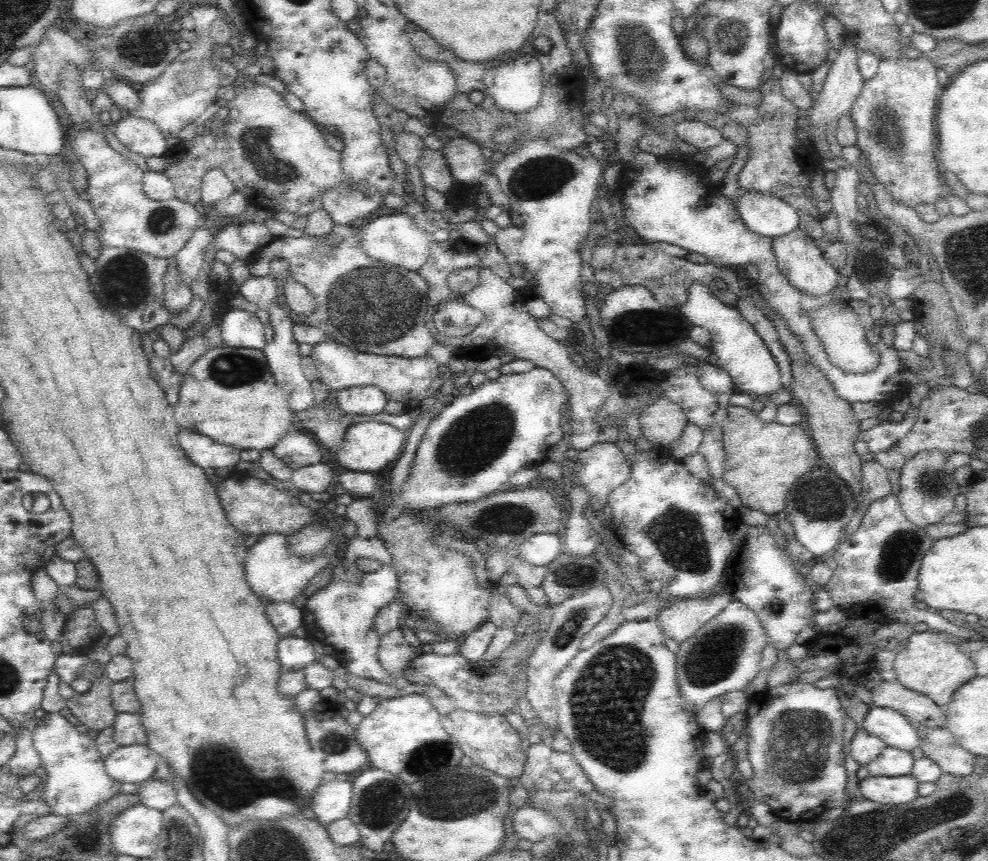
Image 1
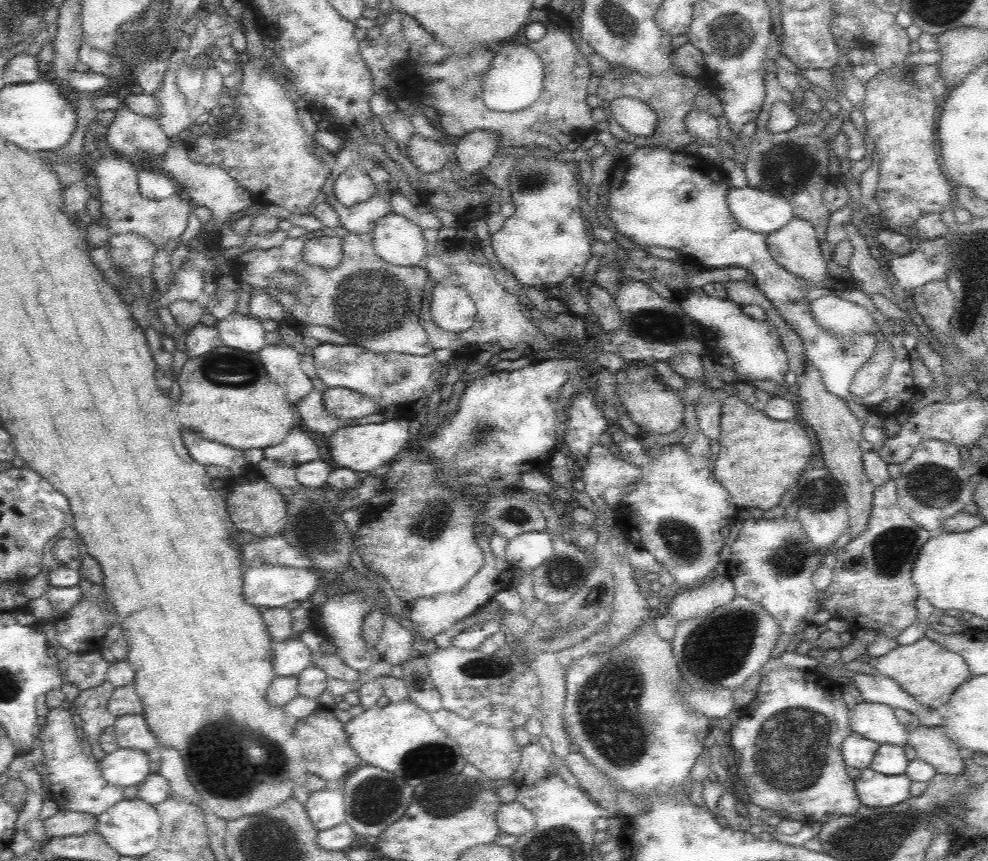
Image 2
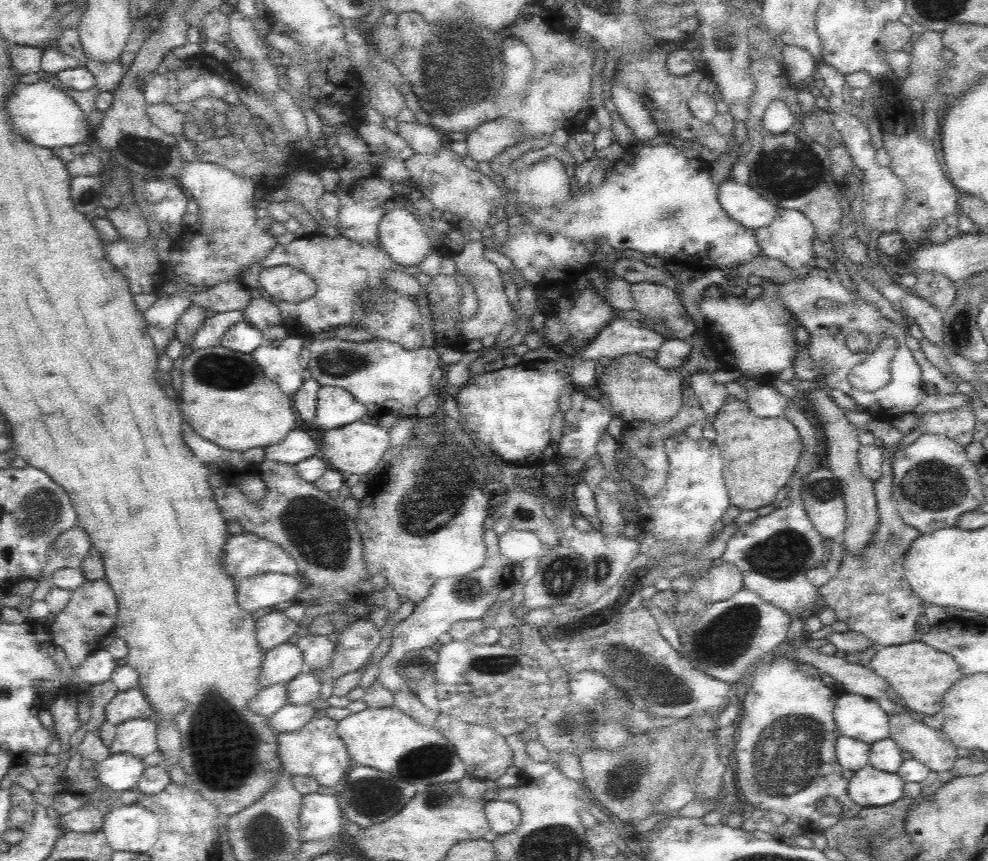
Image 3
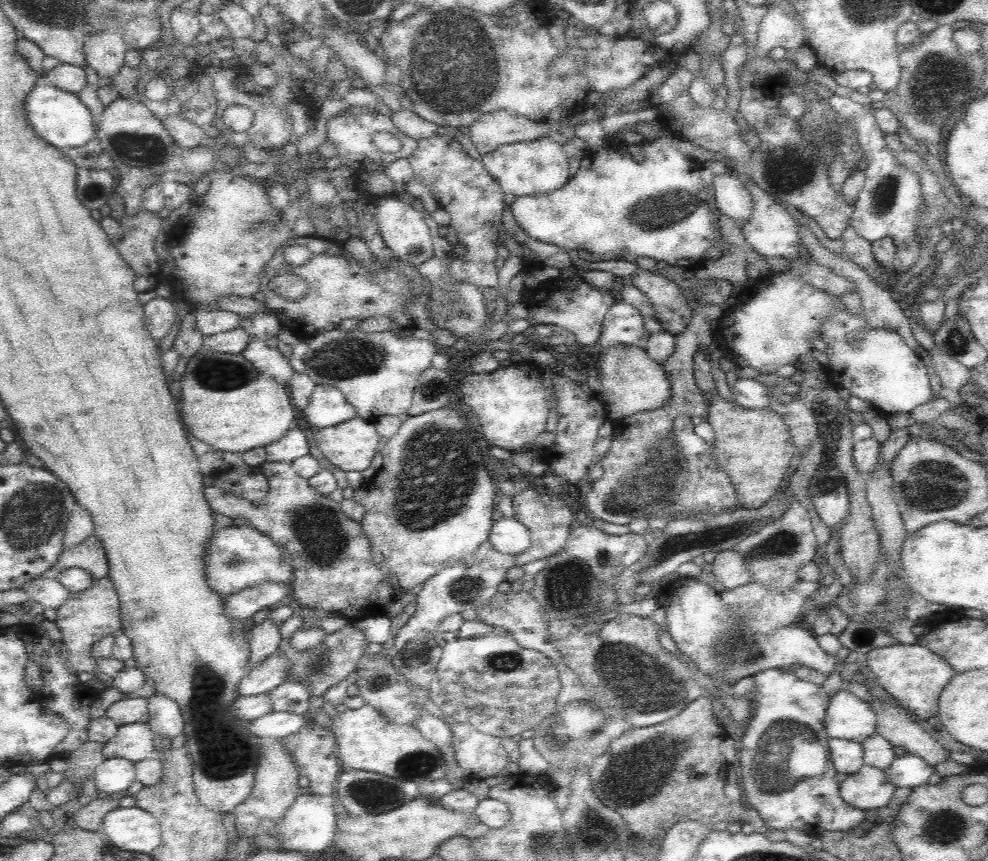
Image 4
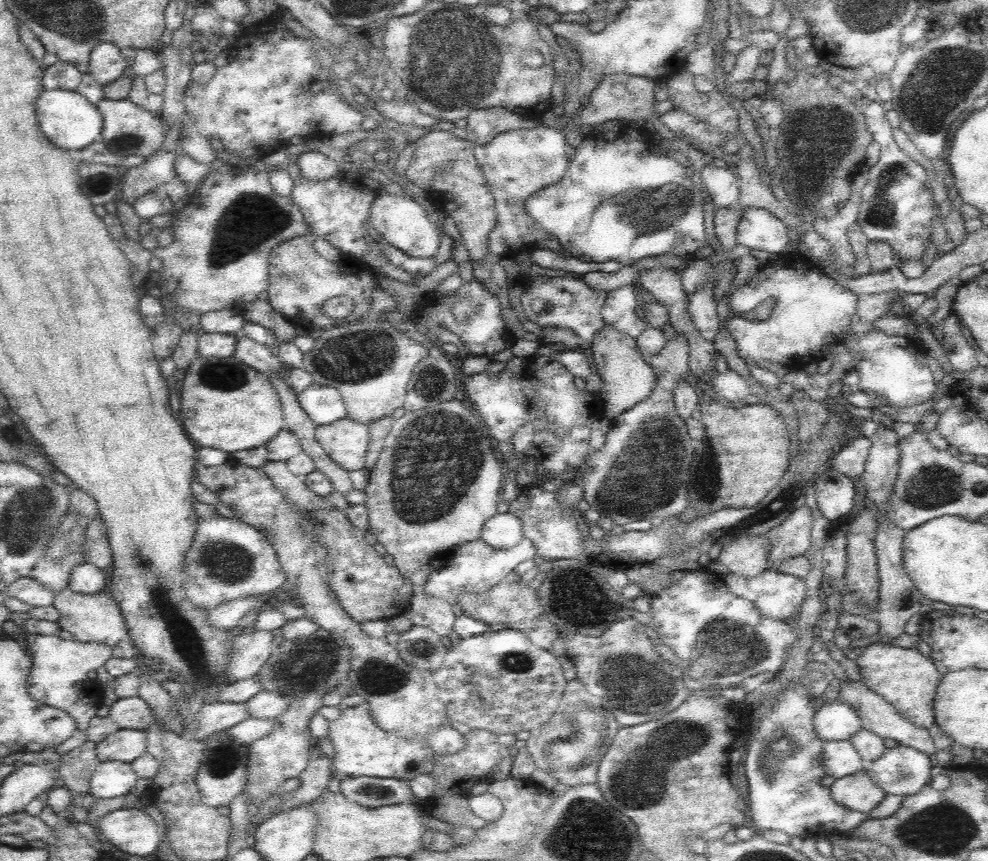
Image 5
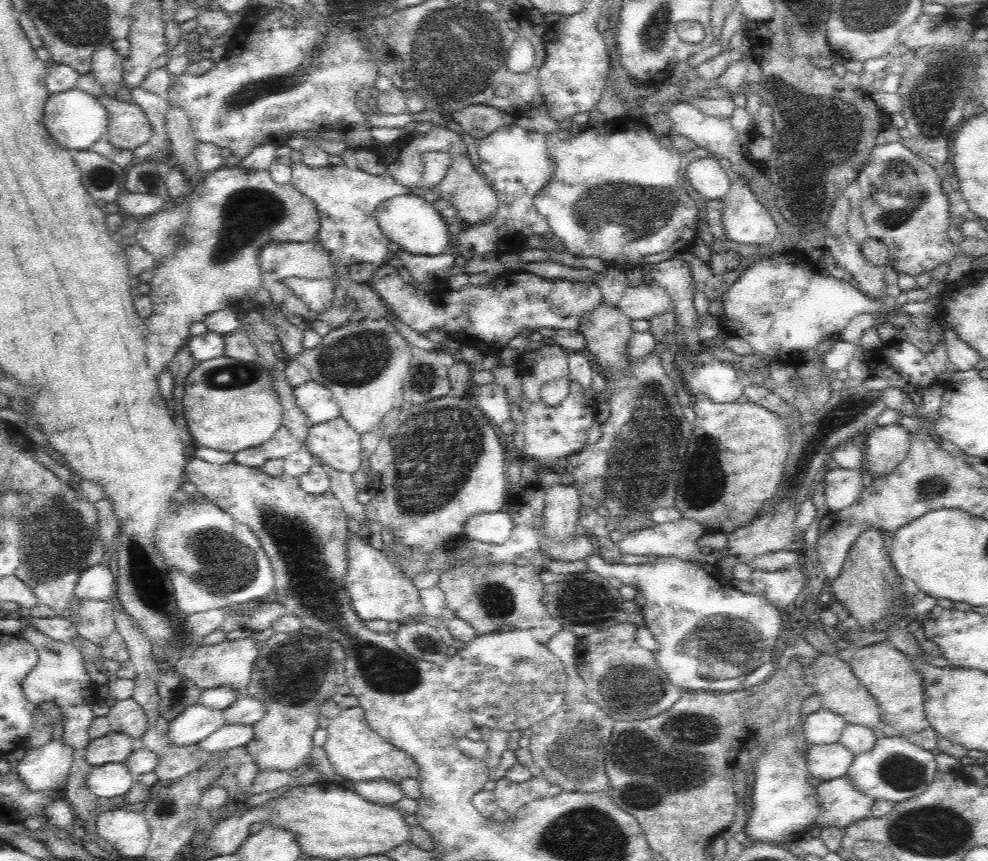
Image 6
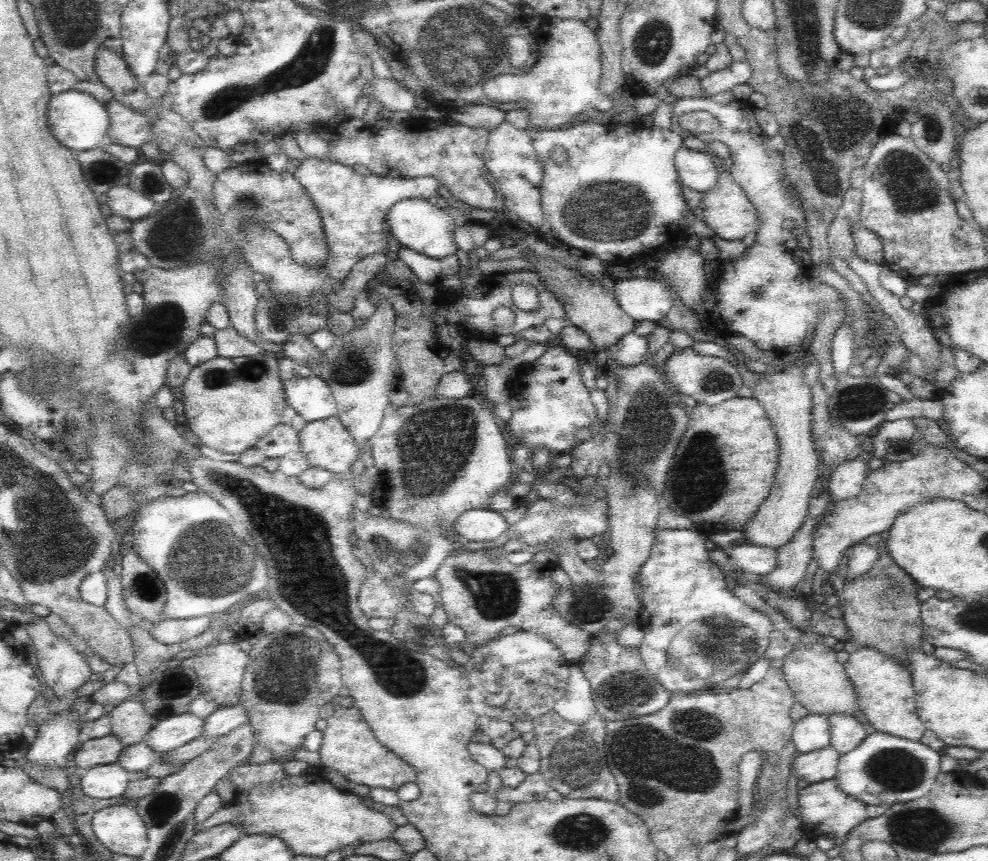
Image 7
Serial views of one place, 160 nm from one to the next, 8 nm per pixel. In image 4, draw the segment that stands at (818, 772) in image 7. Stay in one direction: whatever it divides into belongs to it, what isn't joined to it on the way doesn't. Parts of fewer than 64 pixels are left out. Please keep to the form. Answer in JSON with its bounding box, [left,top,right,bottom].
[828,738,864,774]

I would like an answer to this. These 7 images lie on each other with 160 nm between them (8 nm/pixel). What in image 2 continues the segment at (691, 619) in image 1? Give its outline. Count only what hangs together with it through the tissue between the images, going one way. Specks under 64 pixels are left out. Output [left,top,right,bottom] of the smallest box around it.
[668,575,735,623]

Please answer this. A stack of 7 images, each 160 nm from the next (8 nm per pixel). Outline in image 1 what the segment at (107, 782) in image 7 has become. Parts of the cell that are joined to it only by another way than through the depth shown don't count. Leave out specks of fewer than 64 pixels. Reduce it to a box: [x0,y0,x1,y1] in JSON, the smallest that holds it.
[104,744,159,782]

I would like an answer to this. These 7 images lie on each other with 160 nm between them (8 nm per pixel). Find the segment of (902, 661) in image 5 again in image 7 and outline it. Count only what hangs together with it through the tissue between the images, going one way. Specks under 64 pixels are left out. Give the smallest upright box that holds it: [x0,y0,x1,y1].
[843,647,927,741]

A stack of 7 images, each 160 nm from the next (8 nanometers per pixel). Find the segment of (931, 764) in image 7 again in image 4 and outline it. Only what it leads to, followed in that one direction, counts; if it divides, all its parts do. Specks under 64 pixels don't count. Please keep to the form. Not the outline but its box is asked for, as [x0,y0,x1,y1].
[884,752,940,789]

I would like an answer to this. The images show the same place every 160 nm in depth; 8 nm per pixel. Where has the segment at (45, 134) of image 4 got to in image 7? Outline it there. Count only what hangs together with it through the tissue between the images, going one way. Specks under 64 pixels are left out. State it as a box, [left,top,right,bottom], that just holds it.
[48,90,109,152]

